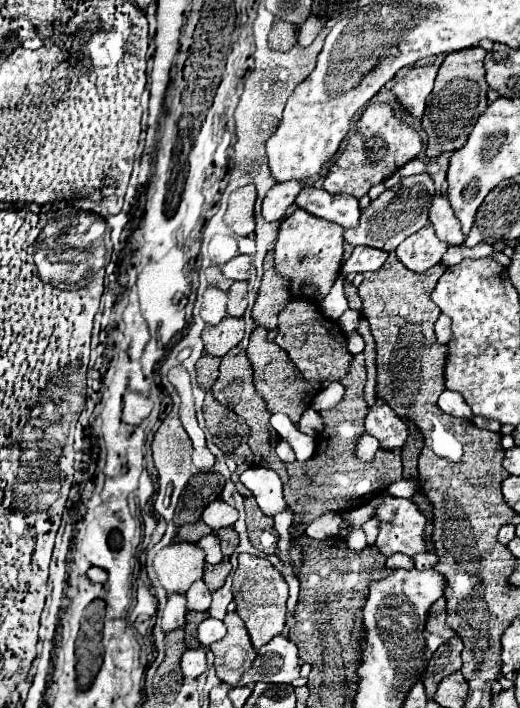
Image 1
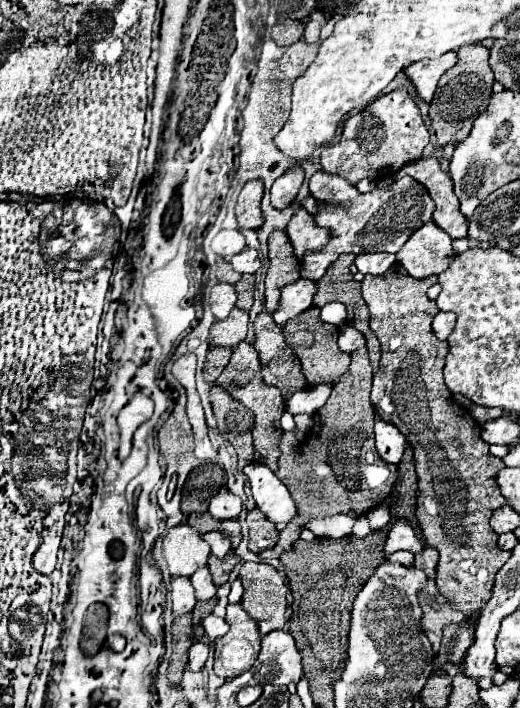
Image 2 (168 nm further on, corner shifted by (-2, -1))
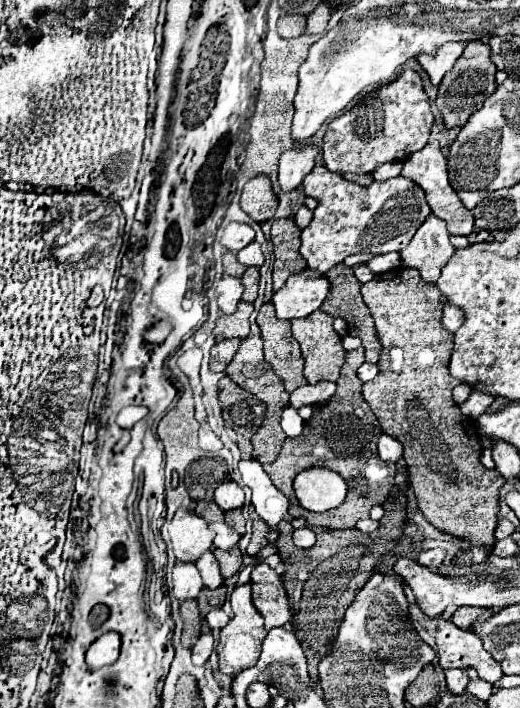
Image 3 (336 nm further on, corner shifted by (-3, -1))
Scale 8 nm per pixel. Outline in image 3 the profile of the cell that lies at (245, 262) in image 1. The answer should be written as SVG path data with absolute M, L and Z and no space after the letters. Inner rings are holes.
M254 240L246 248L238 252L238 262L244 266L262 266L264 264L264 254L260 250L260 244Z

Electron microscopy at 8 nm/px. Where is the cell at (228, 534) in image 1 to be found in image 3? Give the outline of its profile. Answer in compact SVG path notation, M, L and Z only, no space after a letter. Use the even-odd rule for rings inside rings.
M240 508L226 512L226 514L224 514L224 520L226 520L234 530L238 530L240 534L244 534L244 516L242 516L242 510L240 510Z

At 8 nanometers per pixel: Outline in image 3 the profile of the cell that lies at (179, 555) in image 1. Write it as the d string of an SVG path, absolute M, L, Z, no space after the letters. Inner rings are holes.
M178 508L168 526L172 548L178 560L196 562L202 552L210 550L214 532L208 528L206 520L192 510Z

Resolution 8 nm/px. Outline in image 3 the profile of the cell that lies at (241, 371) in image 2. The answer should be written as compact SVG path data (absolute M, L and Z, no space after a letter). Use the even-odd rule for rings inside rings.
M260 336L242 340L226 372L240 388L252 392L266 404L266 418L280 418L290 402L290 394L284 390L284 382L276 378L272 366L264 360Z

